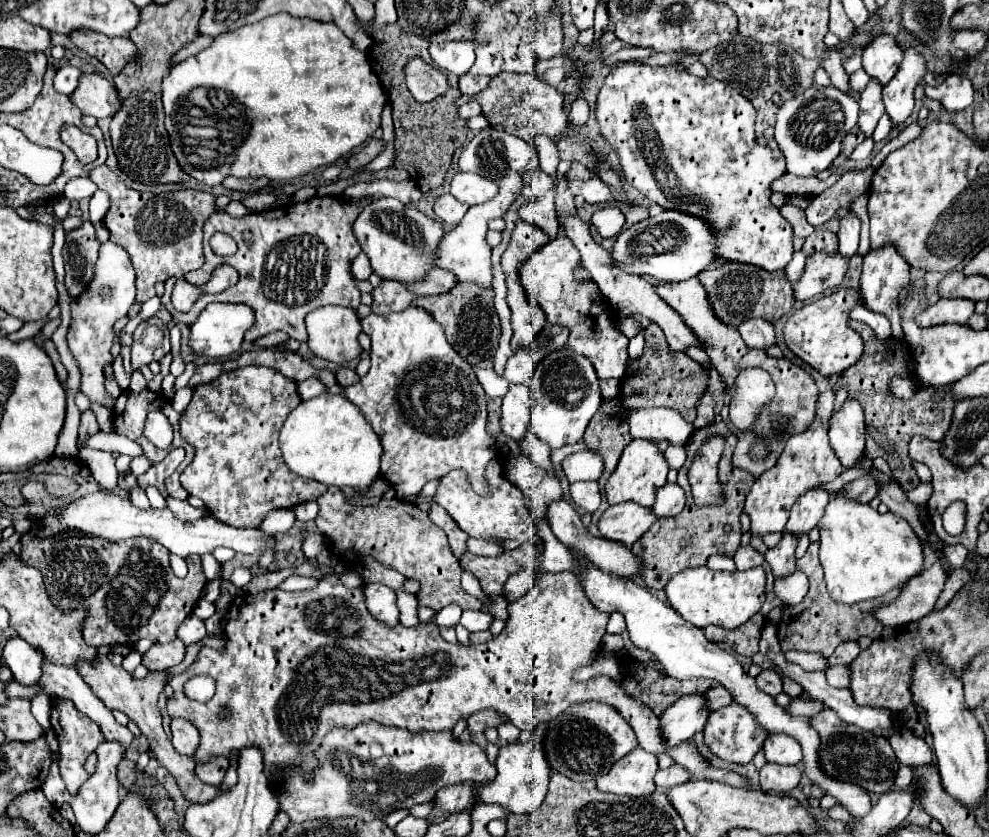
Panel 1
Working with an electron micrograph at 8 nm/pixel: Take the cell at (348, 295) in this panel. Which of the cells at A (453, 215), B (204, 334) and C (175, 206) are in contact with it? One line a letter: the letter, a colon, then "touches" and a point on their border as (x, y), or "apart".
A: apart
B: touches (231, 302)
C: touches (202, 247)

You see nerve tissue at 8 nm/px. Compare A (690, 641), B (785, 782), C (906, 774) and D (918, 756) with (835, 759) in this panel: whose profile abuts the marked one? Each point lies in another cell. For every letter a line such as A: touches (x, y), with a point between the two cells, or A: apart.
A: touches (823, 768)
B: apart
C: touches (895, 776)
D: touches (893, 751)

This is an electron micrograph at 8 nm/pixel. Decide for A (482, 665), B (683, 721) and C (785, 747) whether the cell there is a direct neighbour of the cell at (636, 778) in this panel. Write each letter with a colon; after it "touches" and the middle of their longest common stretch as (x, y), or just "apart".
A: touches (647, 751)
B: apart
C: apart

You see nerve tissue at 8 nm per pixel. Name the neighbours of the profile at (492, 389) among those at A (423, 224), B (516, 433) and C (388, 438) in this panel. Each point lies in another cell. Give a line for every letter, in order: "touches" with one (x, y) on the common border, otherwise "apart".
A: apart
B: touches (507, 392)
C: touches (480, 383)

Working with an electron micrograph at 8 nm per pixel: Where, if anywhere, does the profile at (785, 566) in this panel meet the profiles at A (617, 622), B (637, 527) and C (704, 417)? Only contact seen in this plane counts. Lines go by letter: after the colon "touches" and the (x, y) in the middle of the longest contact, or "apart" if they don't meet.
A: apart
B: apart
C: apart

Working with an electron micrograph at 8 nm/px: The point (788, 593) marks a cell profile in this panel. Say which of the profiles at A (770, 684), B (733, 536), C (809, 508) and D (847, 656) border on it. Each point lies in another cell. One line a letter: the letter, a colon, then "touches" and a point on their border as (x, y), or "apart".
A: apart
B: apart
C: apart
D: apart

